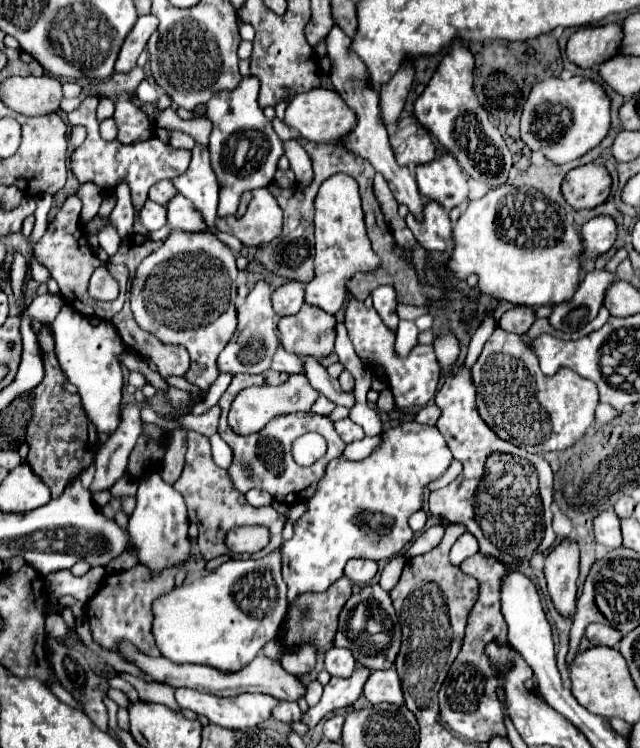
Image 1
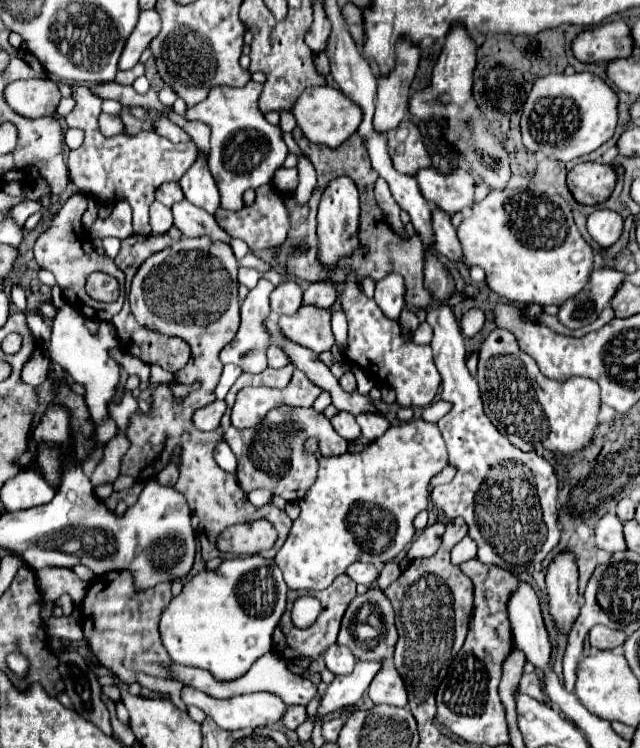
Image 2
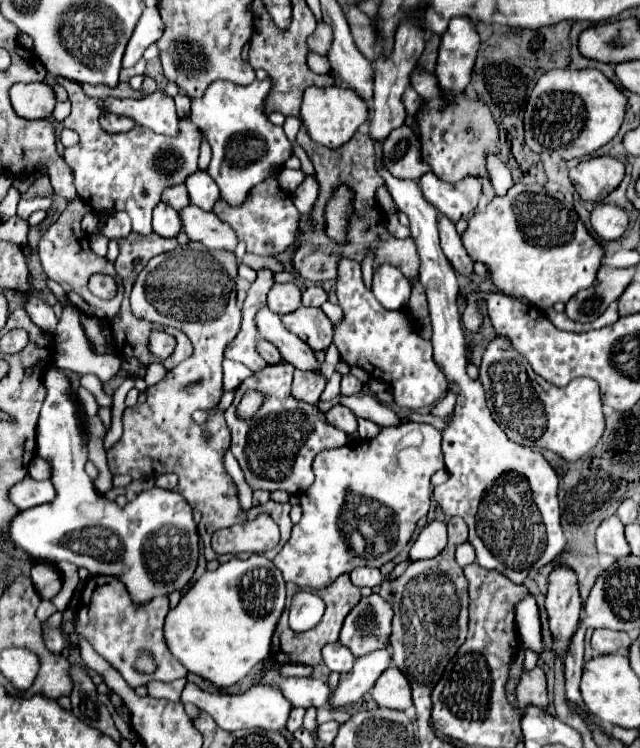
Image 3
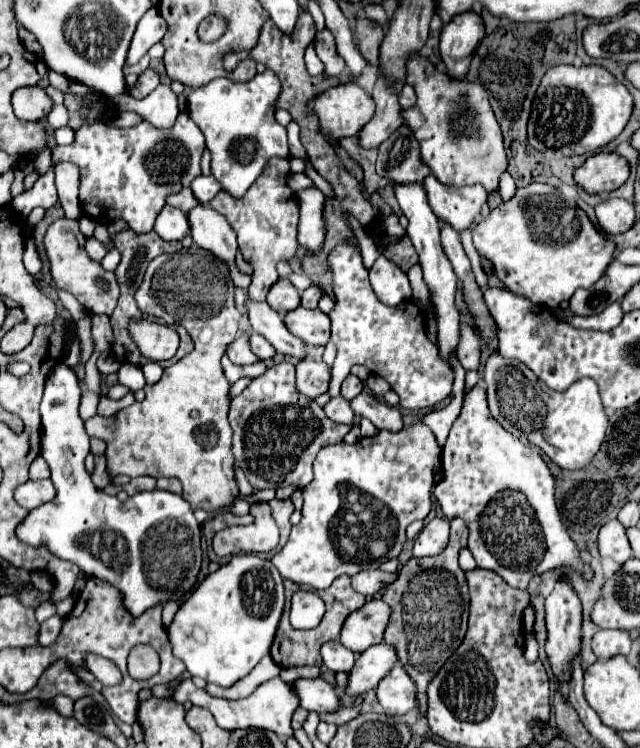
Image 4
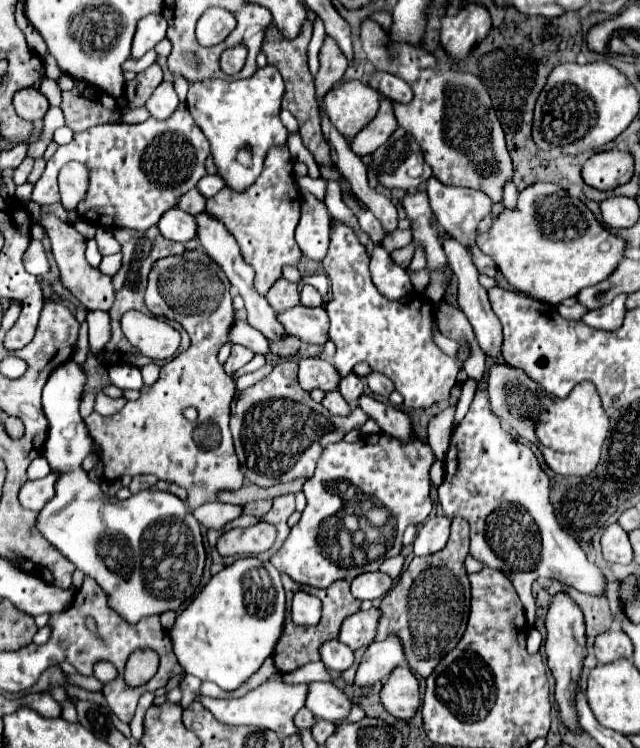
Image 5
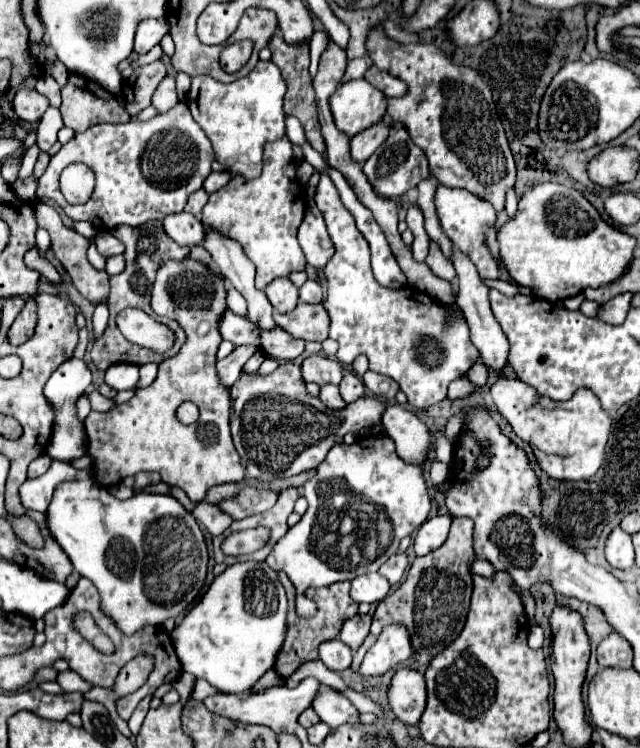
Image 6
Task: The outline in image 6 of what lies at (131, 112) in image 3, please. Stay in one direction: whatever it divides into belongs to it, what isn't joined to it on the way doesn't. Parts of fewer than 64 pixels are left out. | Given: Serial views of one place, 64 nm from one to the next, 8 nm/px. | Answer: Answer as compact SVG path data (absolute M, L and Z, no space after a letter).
M166 76L160 82L160 86L156 88L152 104L158 108L158 112L166 112L176 102L178 102L178 96L176 96L176 76Z

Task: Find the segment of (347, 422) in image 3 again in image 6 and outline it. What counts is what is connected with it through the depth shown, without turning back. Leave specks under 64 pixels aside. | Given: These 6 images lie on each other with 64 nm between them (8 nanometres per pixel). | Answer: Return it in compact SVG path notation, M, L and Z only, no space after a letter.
M332 384L320 386L318 398L320 398L324 404L328 404L330 408L344 408L344 400L342 400L342 396L340 396L340 392L338 392L338 386L332 386Z

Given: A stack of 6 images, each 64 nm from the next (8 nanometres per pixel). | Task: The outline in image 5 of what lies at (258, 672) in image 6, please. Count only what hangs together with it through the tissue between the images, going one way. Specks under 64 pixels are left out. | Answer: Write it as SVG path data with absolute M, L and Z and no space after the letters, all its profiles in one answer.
M238 558L234 564L226 566L222 572L212 576L212 580L198 594L198 598L194 598L188 604L188 608L180 612L174 628L170 630L174 654L186 674L214 682L226 692L234 692L252 674L256 674L256 670L264 664L266 658L274 654L276 642L282 636L284 616L286 598L280 582L280 572L270 562L262 562L258 558Z

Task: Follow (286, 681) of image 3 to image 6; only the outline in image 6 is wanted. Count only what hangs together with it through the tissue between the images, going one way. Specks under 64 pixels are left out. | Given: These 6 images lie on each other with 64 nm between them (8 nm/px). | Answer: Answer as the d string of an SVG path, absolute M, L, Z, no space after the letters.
M328 686L320 688L320 696L312 702L312 708L320 716L320 720L326 722L332 730L342 724L360 724L360 712L356 710L356 706L352 706L352 702L346 696L338 694Z

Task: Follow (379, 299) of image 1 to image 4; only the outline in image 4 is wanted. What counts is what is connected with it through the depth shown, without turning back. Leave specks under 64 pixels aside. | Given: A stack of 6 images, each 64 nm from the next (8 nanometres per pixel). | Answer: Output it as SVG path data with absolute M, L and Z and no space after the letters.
M380 254L370 268L370 284L376 296L388 306L402 304L404 300L410 300L412 296L408 276L384 254Z

